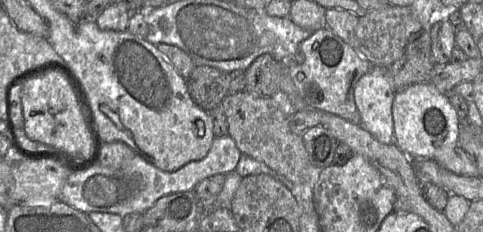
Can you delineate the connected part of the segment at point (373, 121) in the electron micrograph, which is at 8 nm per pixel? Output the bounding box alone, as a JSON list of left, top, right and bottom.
[355,66,396,144]

